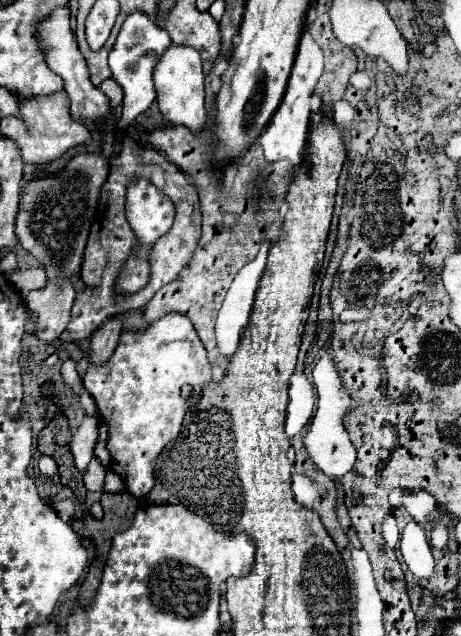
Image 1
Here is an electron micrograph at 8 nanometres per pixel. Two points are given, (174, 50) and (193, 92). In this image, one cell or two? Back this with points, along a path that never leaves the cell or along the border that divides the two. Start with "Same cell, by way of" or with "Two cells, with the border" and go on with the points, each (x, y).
Same cell, by way of (179, 73)

